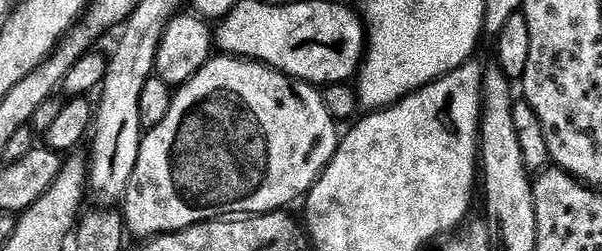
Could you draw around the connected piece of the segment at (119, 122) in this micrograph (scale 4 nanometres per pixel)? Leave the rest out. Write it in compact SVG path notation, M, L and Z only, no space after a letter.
M124 28L120 34L121 39L117 49L110 56L108 71L102 82L99 91L100 101L97 101L94 116L93 147L89 152L89 186L90 192L97 197L98 201L109 207L118 204L129 188L130 177L134 173L135 165L138 163L138 153L141 148L141 136L143 128L141 118L139 117L139 99L142 97L142 91L147 81L154 76L156 70L157 53L161 47L161 41L165 35L164 28L158 29L127 29Z

